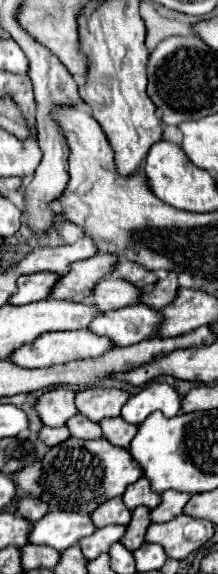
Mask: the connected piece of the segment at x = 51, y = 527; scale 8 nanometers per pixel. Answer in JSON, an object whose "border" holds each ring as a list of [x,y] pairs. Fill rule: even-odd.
{"border":[[[48,512],[42,520],[32,524],[28,542],[44,544],[58,552],[78,544],[80,538],[90,536],[94,532],[94,524],[88,514],[78,512]]]}

